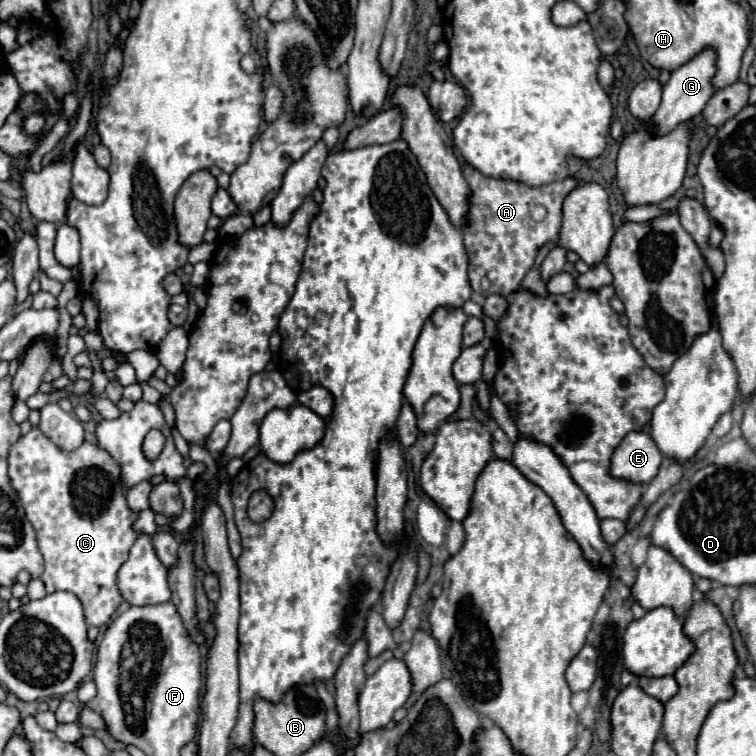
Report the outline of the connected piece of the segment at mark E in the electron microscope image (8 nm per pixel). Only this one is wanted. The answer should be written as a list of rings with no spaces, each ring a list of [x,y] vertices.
[[[631,431],[615,449],[611,475],[635,483],[649,483],[663,461],[663,453],[647,431]]]

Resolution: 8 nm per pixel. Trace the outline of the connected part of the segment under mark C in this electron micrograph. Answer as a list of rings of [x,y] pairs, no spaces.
[[[33,427],[27,435],[19,437],[19,441],[9,449],[7,463],[11,487],[17,491],[17,497],[23,503],[45,559],[45,571],[41,579],[47,587],[47,593],[71,591],[81,599],[89,625],[101,627],[109,623],[113,613],[123,603],[123,595],[117,587],[117,571],[127,561],[133,543],[141,535],[133,527],[139,513],[131,511],[127,505],[129,487],[121,479],[119,463],[97,443],[89,441],[83,441],[73,451],[63,451],[47,435],[43,435],[39,427]]]

